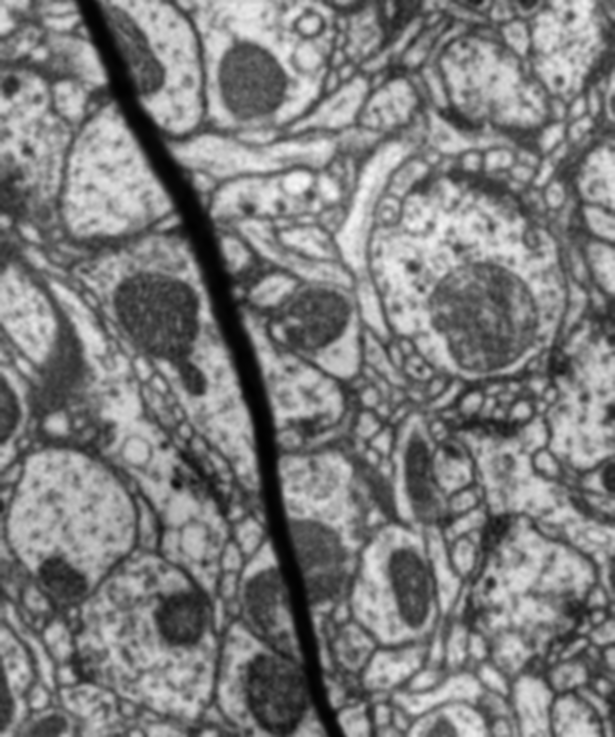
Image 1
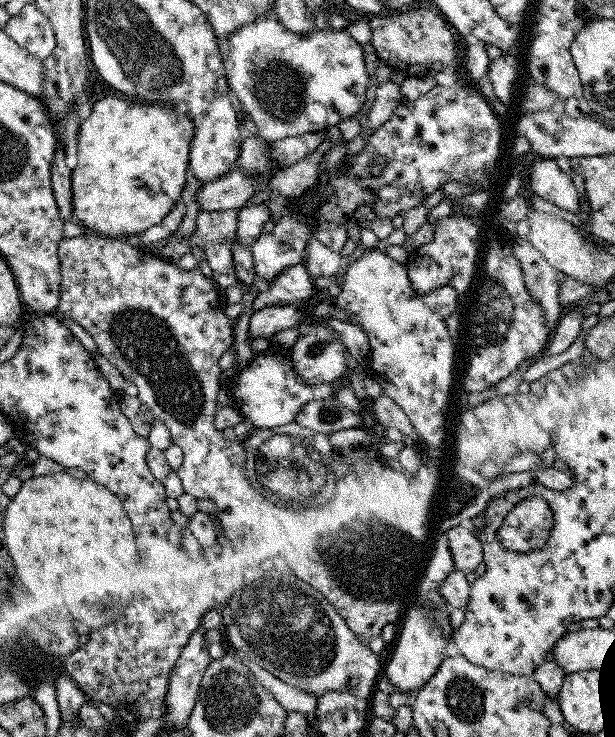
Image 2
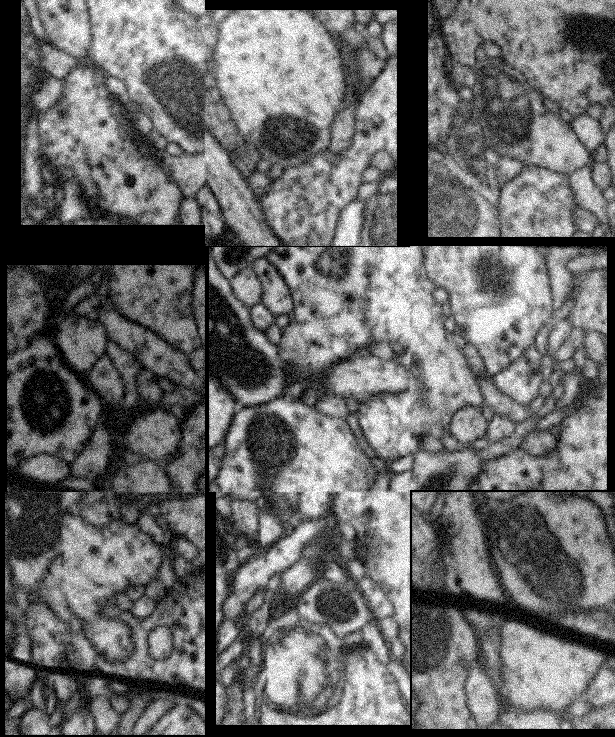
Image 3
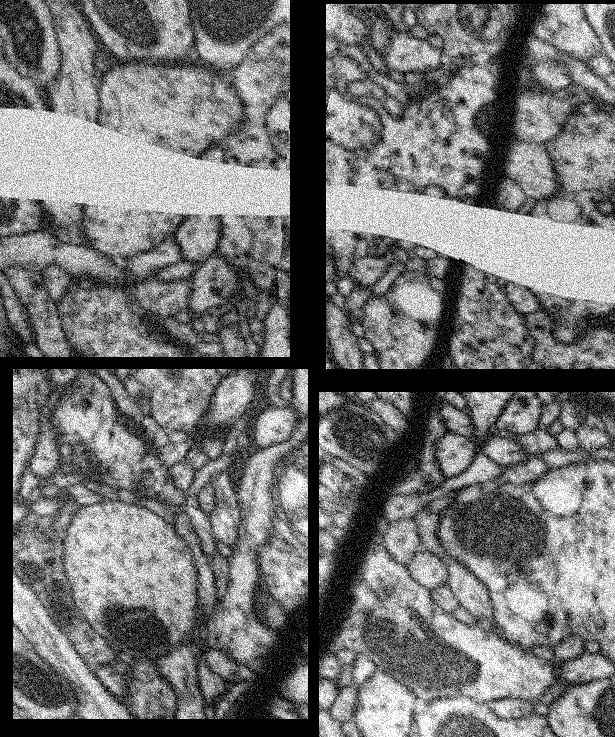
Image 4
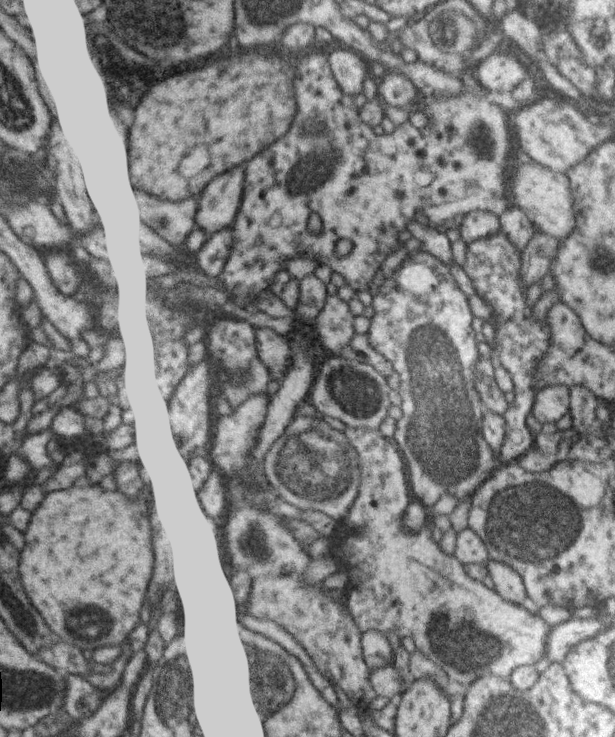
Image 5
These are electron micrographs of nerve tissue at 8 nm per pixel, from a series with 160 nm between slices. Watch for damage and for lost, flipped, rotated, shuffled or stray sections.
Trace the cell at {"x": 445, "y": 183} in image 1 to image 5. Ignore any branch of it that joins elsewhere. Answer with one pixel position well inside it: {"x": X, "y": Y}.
{"x": 493, "y": 264}

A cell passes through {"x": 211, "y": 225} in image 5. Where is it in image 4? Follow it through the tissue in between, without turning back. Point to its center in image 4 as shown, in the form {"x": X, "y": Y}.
{"x": 198, "y": 237}

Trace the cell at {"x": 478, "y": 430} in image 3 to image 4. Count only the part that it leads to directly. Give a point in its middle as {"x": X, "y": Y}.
{"x": 454, "y": 451}

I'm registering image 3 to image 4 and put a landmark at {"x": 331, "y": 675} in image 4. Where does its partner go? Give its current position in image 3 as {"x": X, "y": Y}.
{"x": 585, "y": 139}

